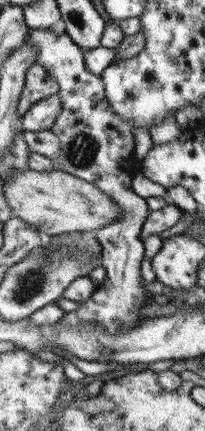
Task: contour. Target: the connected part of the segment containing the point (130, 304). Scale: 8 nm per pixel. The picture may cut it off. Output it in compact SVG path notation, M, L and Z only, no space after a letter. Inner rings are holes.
M54 28L30 29L25 42L34 44L38 51L36 65L44 68L59 88L56 95L62 107L49 129L59 140L57 162L60 163L61 170L94 183L121 210L121 218L113 220L93 234L101 246L101 266L105 278L87 300L82 301L73 311L65 312L57 324L79 328L81 322L89 320L97 322L107 334L114 334L121 326L132 326L145 318L141 308L149 300L139 269L144 256L139 230L149 209L145 200L136 196L130 188L131 176L135 170L132 126L113 114L103 95L101 75L87 71L82 50L66 33Z

